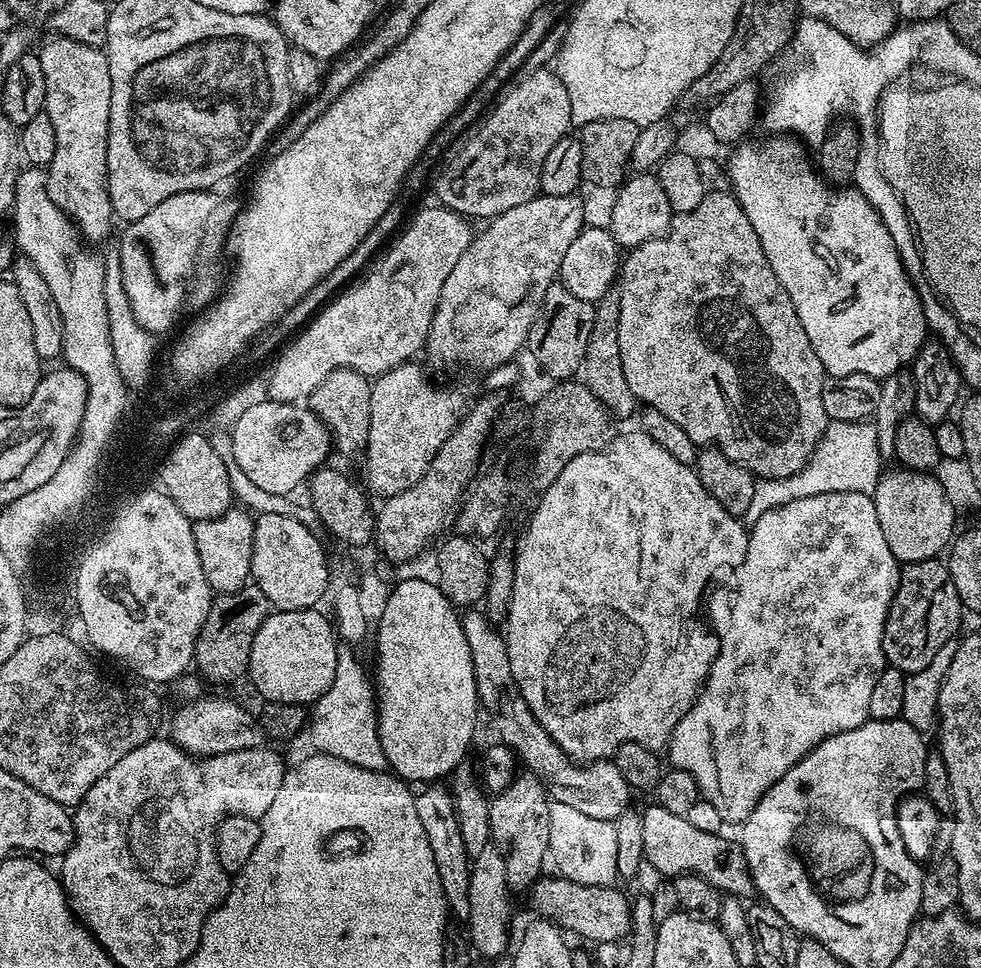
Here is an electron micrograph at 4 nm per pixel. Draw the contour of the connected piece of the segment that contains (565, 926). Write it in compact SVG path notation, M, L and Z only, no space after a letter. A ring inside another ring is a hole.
M559 874L548 875L541 875L530 889L537 917L552 921L565 933L573 932L584 940L592 940L593 945L623 941L632 932L632 904L619 892L619 887L586 886Z

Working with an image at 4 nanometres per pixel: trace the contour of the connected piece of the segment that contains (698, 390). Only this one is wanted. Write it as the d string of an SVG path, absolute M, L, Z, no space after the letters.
M708 190L694 210L673 215L668 233L662 238L650 238L650 242L642 242L642 246L631 249L620 265L618 291L618 350L622 350L622 370L626 373L630 394L634 394L641 405L662 410L662 414L666 414L670 422L675 422L682 426L682 430L686 430L687 436L697 446L711 446L722 450L722 454L726 454L730 462L738 462L738 466L759 479L786 478L806 466L830 423L826 410L822 410L826 373L822 362L818 362L818 354L814 354L814 346L810 346L810 338L806 338L806 330L802 330L802 321L798 318L798 310L794 310L794 302L790 302L790 294L786 294L782 282L778 282L778 274L774 274L770 262L766 262L762 242L758 242L758 234L754 234L754 226L750 226L746 210L742 210L731 191Z

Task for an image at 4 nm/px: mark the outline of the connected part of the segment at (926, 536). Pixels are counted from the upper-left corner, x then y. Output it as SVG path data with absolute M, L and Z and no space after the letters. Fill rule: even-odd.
M907 466L897 469L897 472L886 473L877 484L875 481L871 493L878 510L878 522L882 522L882 534L886 534L886 542L890 542L890 550L901 565L939 557L953 539L952 527L956 524L956 512L943 486L932 474Z

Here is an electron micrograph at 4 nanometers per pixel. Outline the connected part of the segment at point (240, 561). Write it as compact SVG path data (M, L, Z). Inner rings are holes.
M233 506L218 518L197 520L192 525L194 546L198 546L198 562L202 562L202 574L206 574L206 582L213 593L223 594L242 590L248 583L252 574L252 555L254 554L254 520L243 507Z

